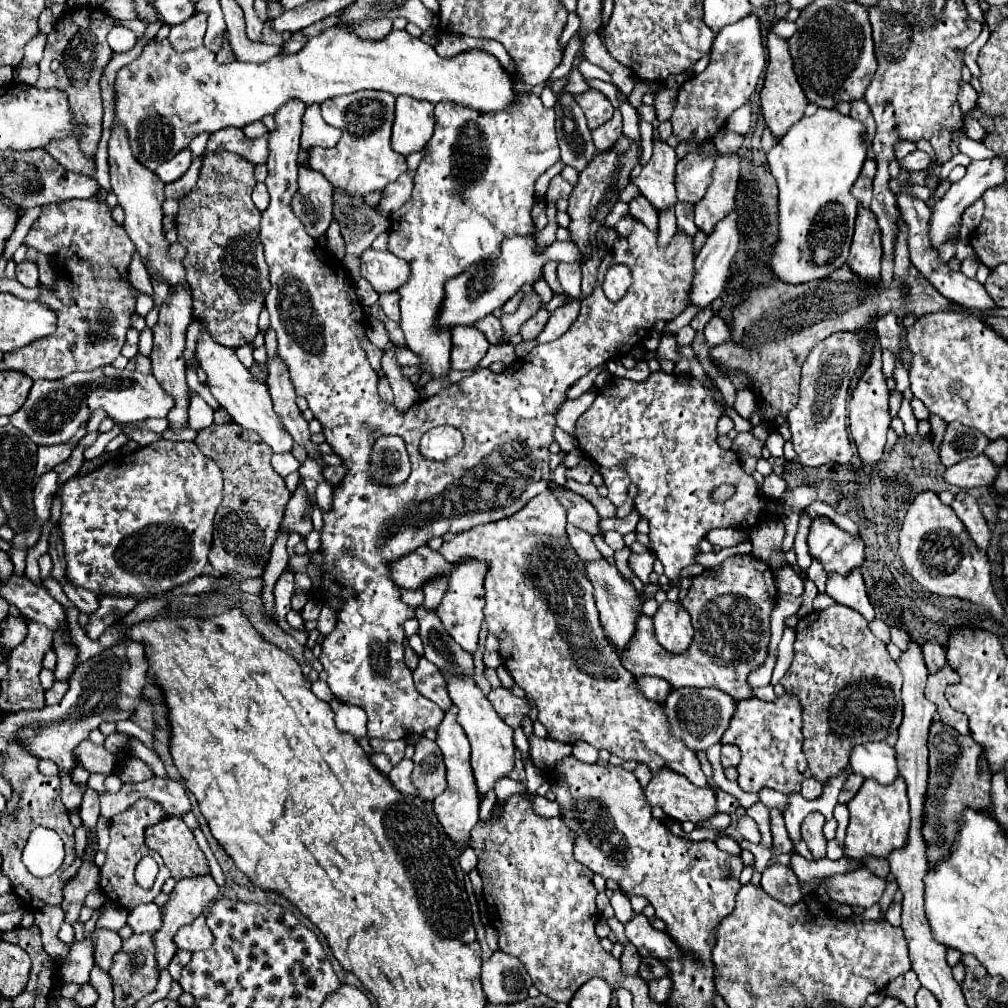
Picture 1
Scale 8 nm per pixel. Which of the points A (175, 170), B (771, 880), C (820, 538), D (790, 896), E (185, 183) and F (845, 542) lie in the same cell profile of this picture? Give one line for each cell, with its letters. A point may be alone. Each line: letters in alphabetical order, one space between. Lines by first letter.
A
B D
C F
E

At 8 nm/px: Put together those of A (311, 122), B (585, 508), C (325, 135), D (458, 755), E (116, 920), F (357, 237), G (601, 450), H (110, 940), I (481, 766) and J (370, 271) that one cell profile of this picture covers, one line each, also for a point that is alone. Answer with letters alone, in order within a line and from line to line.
A C
B
D
E
F
G
H
I
J

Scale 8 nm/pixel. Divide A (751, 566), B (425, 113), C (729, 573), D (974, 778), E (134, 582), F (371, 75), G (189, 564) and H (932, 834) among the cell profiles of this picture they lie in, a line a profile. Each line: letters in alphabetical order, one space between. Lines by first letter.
A C
B
D H
E G
F

